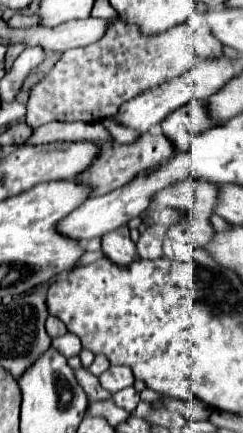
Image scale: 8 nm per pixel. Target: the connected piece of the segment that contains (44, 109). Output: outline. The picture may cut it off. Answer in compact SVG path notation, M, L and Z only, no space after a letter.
M116 21L98 43L66 51L54 69L32 89L28 101L30 115L26 115L28 127L36 129L48 121L94 123L112 117L122 103L188 71L196 61L192 39L196 39L196 33L192 37L184 25L158 35L144 35L140 27Z

